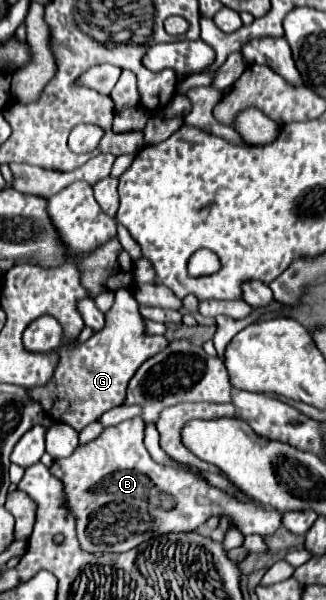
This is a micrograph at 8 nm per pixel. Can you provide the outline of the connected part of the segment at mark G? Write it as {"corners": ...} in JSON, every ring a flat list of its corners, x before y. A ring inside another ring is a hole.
{"corners":[[124,289,116,293,114,305,106,313,106,325,84,343,80,343,78,337,64,343,62,327,52,317,40,317,38,323,36,353,56,351,58,363,50,381,42,387,30,387,28,393,42,405,42,409,46,409,46,413,50,413,50,417,54,417,54,421,66,423,76,431,98,421,98,417,108,409,124,405,130,377,146,359,168,347,168,339,164,335,148,335,142,331,144,321,138,313,138,303,132,293]]}

